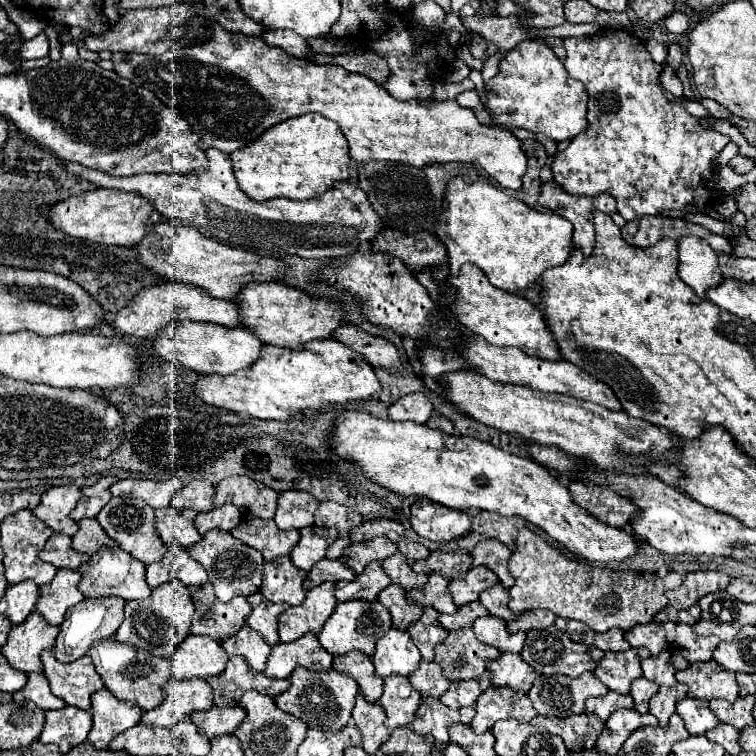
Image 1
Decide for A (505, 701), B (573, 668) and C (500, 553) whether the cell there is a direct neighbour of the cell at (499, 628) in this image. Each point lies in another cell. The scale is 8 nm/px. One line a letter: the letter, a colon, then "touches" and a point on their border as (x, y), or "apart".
A: apart
B: touches (524, 643)
C: apart

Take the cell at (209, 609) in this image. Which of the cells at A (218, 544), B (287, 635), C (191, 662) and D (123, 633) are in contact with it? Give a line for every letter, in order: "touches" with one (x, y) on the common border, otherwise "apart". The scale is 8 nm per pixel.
A: touches (219, 598)
B: apart
C: touches (206, 635)
D: touches (193, 607)

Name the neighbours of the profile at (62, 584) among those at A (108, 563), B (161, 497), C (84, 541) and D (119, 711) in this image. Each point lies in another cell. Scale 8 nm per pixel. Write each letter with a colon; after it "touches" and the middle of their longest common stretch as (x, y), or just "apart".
A: touches (78, 583)
B: apart
C: apart
D: apart

